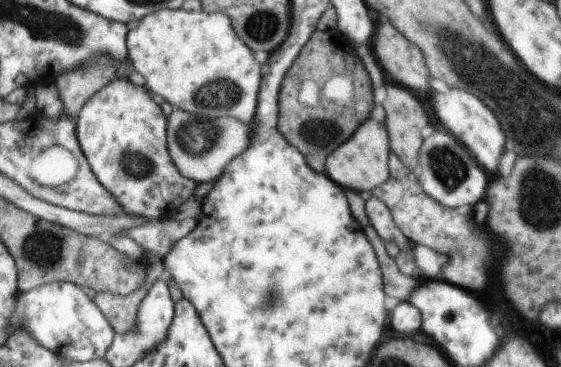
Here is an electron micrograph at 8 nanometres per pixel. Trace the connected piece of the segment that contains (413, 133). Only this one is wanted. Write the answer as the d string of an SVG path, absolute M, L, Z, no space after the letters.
M383 83L381 87L380 102L385 111L384 128L388 139L388 151L395 152L407 170L416 172L419 146L422 146L423 138L429 136L435 128L429 124L421 103L417 102L411 93L404 87Z

